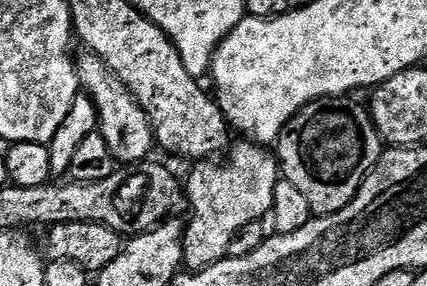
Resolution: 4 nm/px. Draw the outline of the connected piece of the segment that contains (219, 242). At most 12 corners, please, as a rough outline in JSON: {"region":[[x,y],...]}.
{"region":[[275,156],[196,163],[184,265],[228,256],[234,235],[271,214]]}

